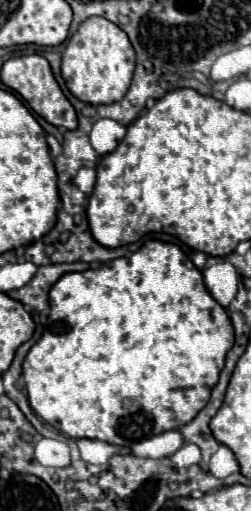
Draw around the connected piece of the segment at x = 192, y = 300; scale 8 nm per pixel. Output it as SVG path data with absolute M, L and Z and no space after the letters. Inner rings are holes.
M148 240L136 252L132 252L130 258L110 260L96 270L64 274L52 286L52 290L50 290L50 314L48 314L46 330L44 330L42 338L26 354L22 376L26 380L30 406L54 430L58 430L70 438L92 438L92 440L102 440L102 442L116 444L116 446L132 446L134 442L140 442L140 440L150 436L150 420L152 420L152 436L156 436L156 434L176 430L176 428L188 424L208 404L210 392L218 384L218 376L220 376L220 370L224 368L226 352L232 348L232 344L234 344L232 322L230 322L226 310L206 290L202 272L194 266L190 256L176 244L168 244L168 242L160 242L160 240Z

